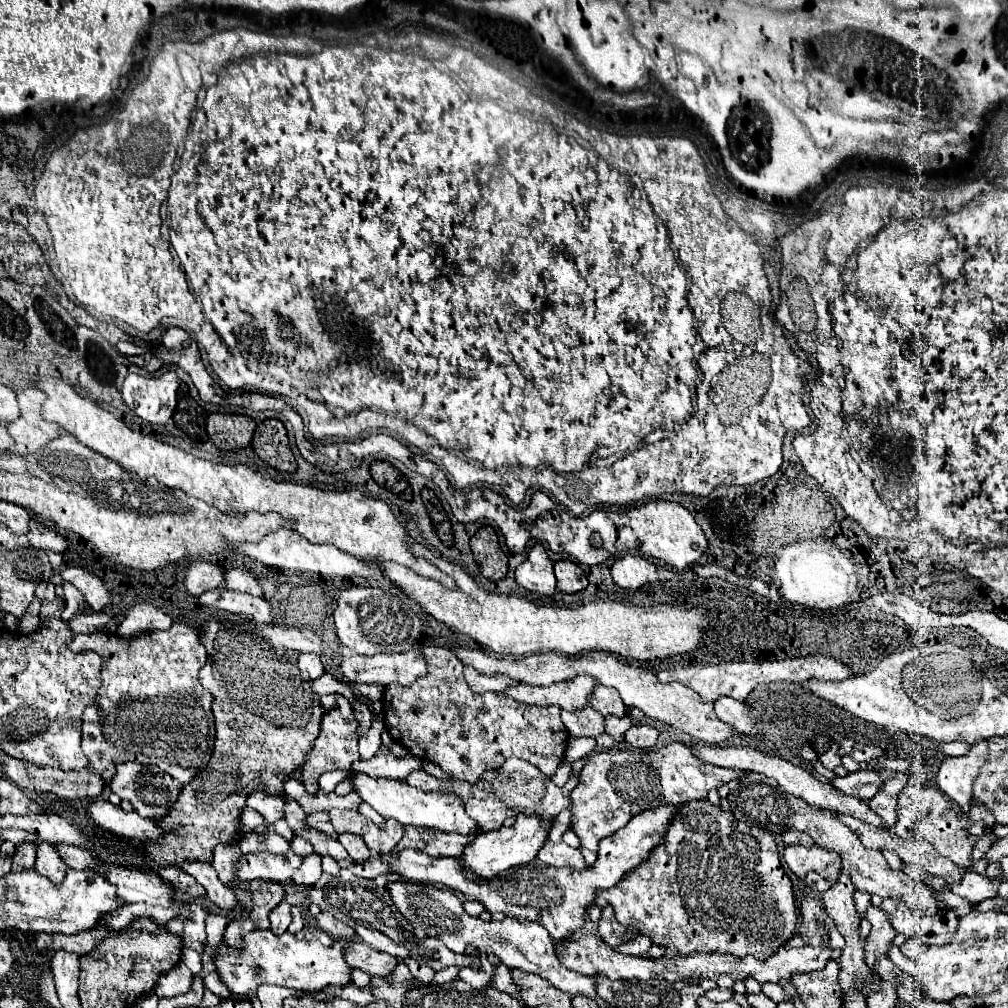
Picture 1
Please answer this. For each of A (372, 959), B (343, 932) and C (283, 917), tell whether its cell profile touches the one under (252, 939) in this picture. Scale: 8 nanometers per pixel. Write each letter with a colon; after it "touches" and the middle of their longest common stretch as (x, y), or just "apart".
A: touches (345, 957)
B: touches (342, 939)
C: touches (276, 933)

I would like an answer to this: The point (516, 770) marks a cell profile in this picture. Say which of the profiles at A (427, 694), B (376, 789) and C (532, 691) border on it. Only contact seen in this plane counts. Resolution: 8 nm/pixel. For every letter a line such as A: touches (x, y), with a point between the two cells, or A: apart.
A: touches (501, 766)
B: touches (448, 792)
C: apart

